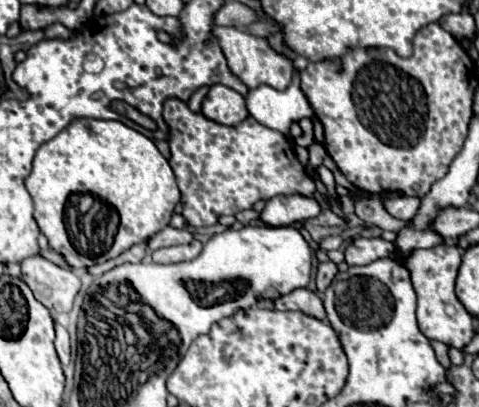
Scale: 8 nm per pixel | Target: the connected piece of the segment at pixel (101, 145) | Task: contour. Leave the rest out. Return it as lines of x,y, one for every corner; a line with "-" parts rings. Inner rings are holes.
79,118
79,120
73,120
65,130
61,130
55,138
51,138
49,142
45,142
45,144
37,150
35,160
33,160
33,170
31,170
31,174
27,176
25,186
27,186
27,192
31,194
31,198
33,198
33,202
35,202
35,220
37,220
37,224
39,224
41,232
49,238
49,246
51,246
51,250
59,252
59,254
61,254
71,266
75,266
75,268
91,268
91,266
95,266
95,264
107,262
107,260
119,256
121,252
129,250
133,244
139,244
139,242
151,238
153,234
157,234
159,230
163,230
163,228
169,224
169,218
171,218
171,214
173,214
173,208
175,208
175,204
179,202
177,180
175,180
175,174
173,174
173,170
171,170
167,158
155,148
153,140
149,140
149,138
143,136
141,132
137,132
137,130
133,130
133,128
129,128
129,126
121,124
121,122
117,122
117,120
95,120
95,118
-
85,192
89,192
91,196
95,196
95,198
107,202
109,206
113,206
113,210
109,210
109,214
103,214
103,218
95,224
93,230
89,230
89,232
81,230
79,236
71,236
69,230
67,230
67,220
65,220
65,206
67,206
67,200
69,200
71,194
85,194

